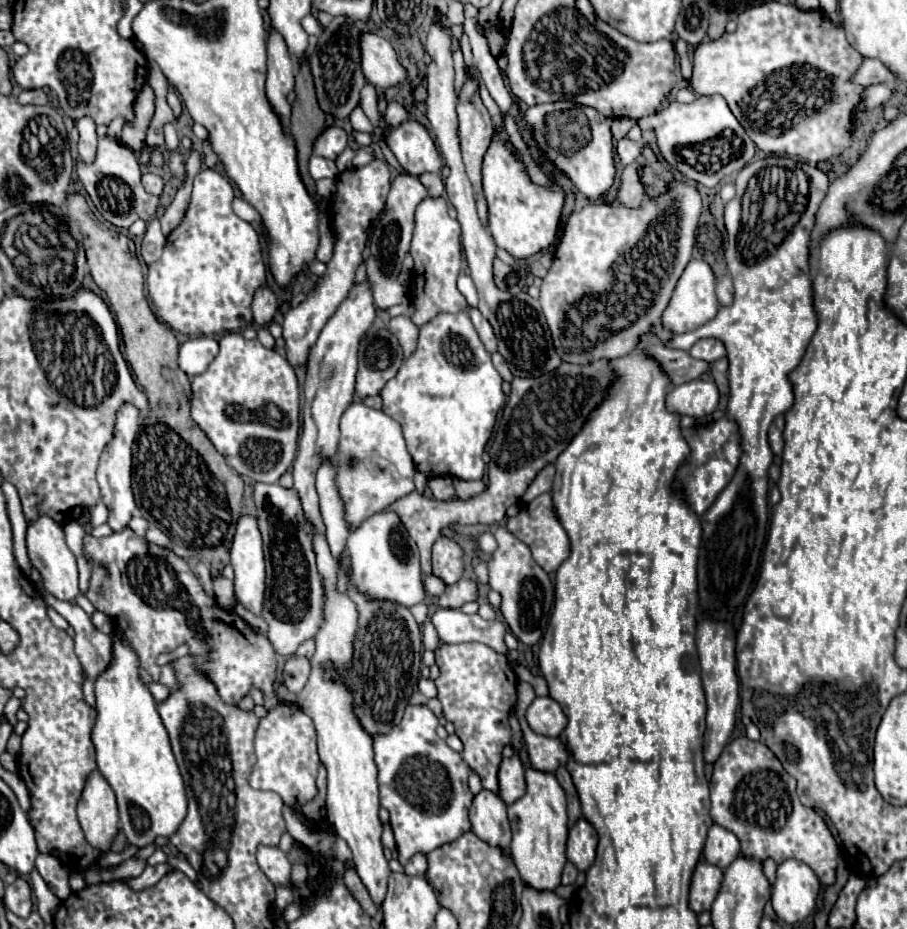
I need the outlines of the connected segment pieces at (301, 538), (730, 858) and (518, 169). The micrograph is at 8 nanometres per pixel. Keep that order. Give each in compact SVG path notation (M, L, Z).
M257 483L255 505L267 563L267 589L261 617L267 623L267 637L275 653L291 657L303 641L315 635L319 623L323 623L323 583L311 547L313 527L303 515L295 489L283 489L277 483Z
M713 825L707 835L703 857L709 865L725 869L739 857L739 839L725 827Z
M505 131L495 135L483 161L483 189L489 207L487 227L499 249L505 249L513 259L529 259L555 243L565 193L557 183L553 183L549 189L535 185L523 161L507 151L505 141Z

